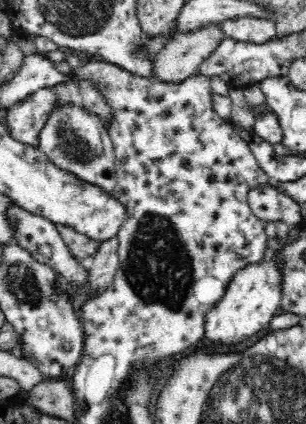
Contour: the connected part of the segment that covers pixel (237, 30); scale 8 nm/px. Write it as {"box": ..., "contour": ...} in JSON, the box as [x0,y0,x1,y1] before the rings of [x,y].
{"box":[220,17,277,44],"contour":[[[243,17],[239,24],[226,21],[220,25],[223,34],[225,34],[227,38],[237,41],[260,44],[275,38],[277,34],[276,26],[267,19]]]}

